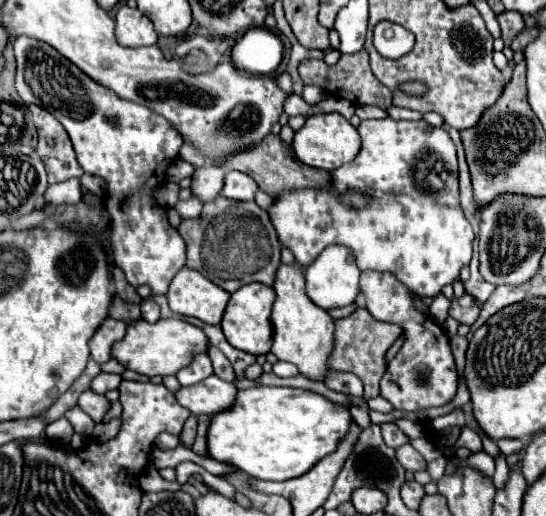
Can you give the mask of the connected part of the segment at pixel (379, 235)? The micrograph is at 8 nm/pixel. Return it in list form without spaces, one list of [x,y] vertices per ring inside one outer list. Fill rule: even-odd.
[[[381,118],[381,120],[361,120],[359,124],[359,134],[361,134],[361,150],[357,154],[357,158],[337,170],[331,172],[331,178],[333,178],[333,188],[331,190],[323,190],[321,194],[323,196],[317,196],[317,190],[313,188],[307,188],[307,190],[301,190],[301,192],[287,192],[287,194],[281,194],[275,204],[269,208],[269,216],[271,220],[275,222],[273,226],[277,228],[277,234],[279,234],[279,240],[283,246],[289,246],[295,260],[303,266],[311,264],[323,248],[327,248],[329,244],[341,244],[341,246],[347,246],[355,252],[357,256],[357,266],[361,270],[377,270],[377,272],[391,272],[393,276],[397,276],[413,294],[417,296],[437,296],[441,292],[441,288],[445,284],[453,284],[457,278],[459,278],[459,270],[463,266],[469,264],[471,260],[471,252],[473,252],[473,228],[469,224],[469,220],[465,218],[461,206],[459,206],[459,186],[457,186],[457,156],[455,156],[455,144],[453,140],[449,138],[449,134],[443,130],[443,128],[433,128],[429,126],[425,120],[417,120],[417,122],[395,122],[391,118]],[[349,188],[363,188],[367,190],[367,194],[373,198],[373,202],[369,202],[365,208],[347,208],[339,194],[343,194],[345,190]]]

